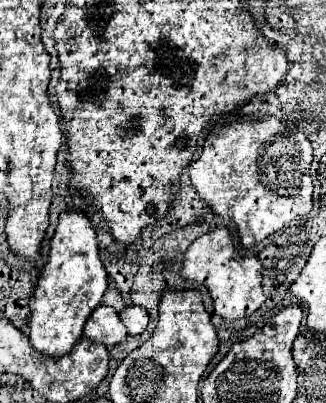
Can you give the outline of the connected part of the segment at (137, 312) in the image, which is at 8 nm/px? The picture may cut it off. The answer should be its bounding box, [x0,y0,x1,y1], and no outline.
[120,305,148,335]

